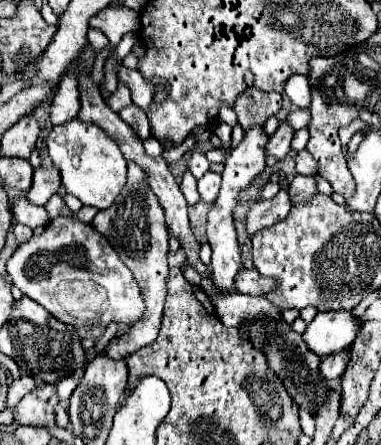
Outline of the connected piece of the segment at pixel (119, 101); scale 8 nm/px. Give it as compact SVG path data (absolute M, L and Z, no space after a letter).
M119 82L116 91L105 102L115 112L119 112L124 107L131 105L132 99L128 87Z

